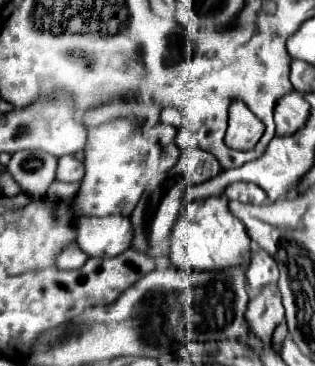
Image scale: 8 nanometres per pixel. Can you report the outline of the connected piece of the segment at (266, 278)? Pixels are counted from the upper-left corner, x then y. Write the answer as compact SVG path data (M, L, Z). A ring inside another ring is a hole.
M264 250L254 252L250 266L246 270L246 278L248 278L250 288L254 288L254 290L258 290L266 284L274 284L278 280L278 266L274 264L274 258Z

